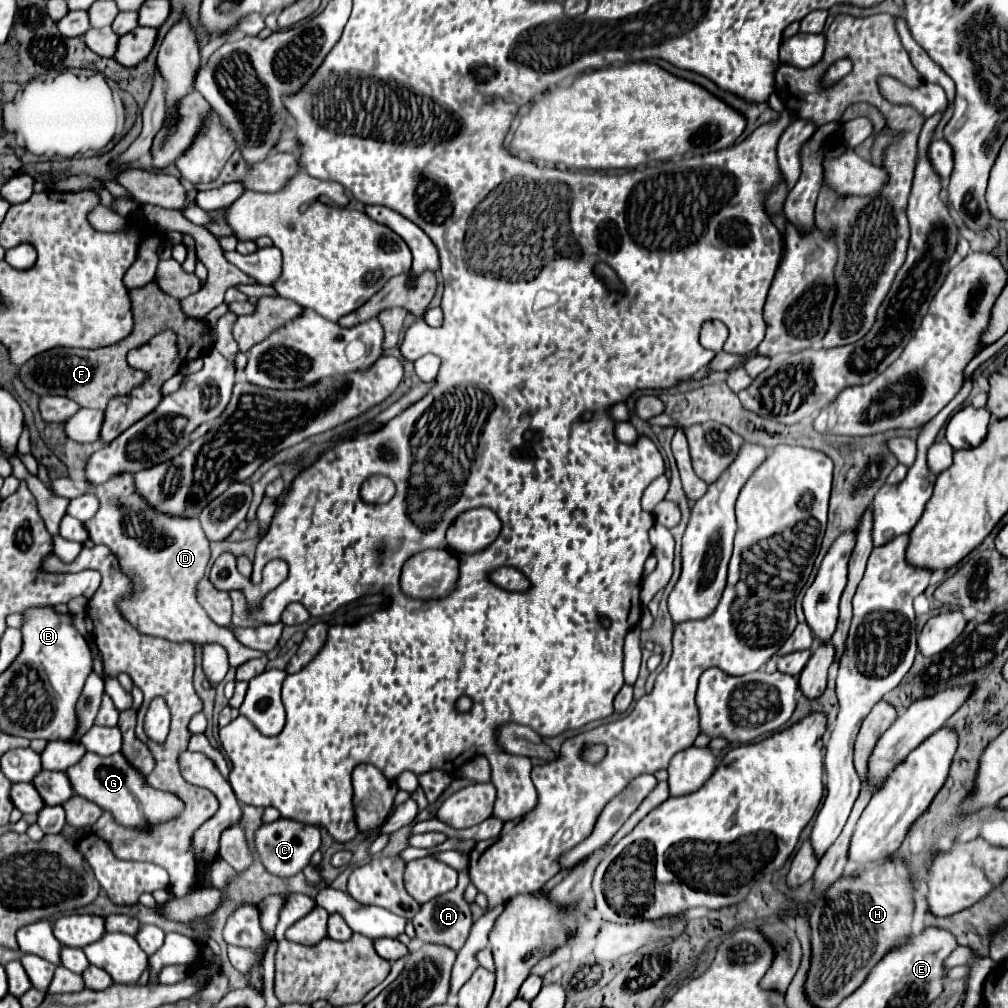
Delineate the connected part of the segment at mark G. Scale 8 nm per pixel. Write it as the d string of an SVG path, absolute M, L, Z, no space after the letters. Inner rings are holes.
M87 752L75 766L67 770L67 776L75 794L97 802L103 810L111 812L121 826L145 828L149 824L171 820L179 816L179 812L183 810L183 802L177 796L147 786L145 778L133 766L129 766L123 754L113 754L103 758Z

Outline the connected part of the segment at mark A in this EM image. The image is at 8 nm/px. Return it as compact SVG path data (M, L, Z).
M459 872L459 882L457 882L457 890L451 890L447 894L441 894L433 900L429 900L427 904L421 906L421 910L415 914L413 918L413 926L415 926L415 932L417 932L417 938L423 940L423 942L431 942L431 944L445 944L453 950L461 950L467 936L469 936L469 930L473 926L473 920L471 920L471 906L469 902L463 898L463 892L465 892L465 886L467 886L469 878L467 878L467 872Z

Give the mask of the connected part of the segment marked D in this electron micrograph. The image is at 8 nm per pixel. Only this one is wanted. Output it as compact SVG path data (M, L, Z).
M119 474L95 488L99 510L85 522L89 538L95 544L105 544L119 560L119 568L133 582L133 592L119 600L121 616L141 634L161 636L171 642L217 642L228 652L233 668L261 652L243 646L231 630L217 626L195 600L195 586L206 575L211 557L207 536L197 518L175 518L151 510L143 496L135 490L133 474Z

